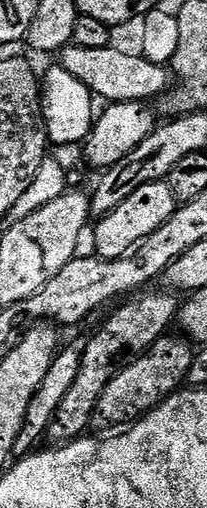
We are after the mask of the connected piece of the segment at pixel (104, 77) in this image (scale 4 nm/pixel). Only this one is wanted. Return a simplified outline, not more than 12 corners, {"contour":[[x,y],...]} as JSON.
{"contour":[[116,45],[59,53],[59,66],[106,104],[156,100],[168,66]]}

